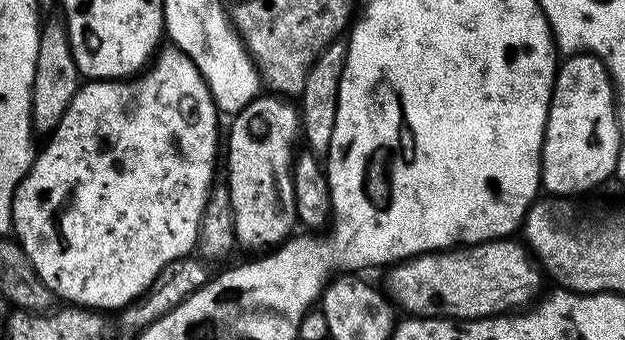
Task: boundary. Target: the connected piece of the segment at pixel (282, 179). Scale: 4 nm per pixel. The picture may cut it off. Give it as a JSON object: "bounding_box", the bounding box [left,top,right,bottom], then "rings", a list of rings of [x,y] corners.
{"bounding_box":[223,94,302,254],"rings":[[[261,94],[256,99],[250,101],[248,105],[241,112],[236,113],[232,117],[233,120],[229,124],[229,145],[224,145],[223,148],[223,168],[229,171],[229,181],[227,181],[227,187],[229,189],[229,197],[231,198],[231,210],[233,211],[233,217],[235,218],[235,234],[237,235],[237,243],[243,249],[250,248],[250,253],[261,254],[266,250],[272,250],[285,243],[286,240],[290,239],[294,235],[295,229],[298,227],[299,221],[297,219],[297,206],[296,206],[296,194],[293,189],[293,165],[295,159],[295,151],[293,147],[296,146],[297,140],[302,139],[302,123],[301,113],[298,105],[294,103],[292,99],[286,98],[280,94]]]}

